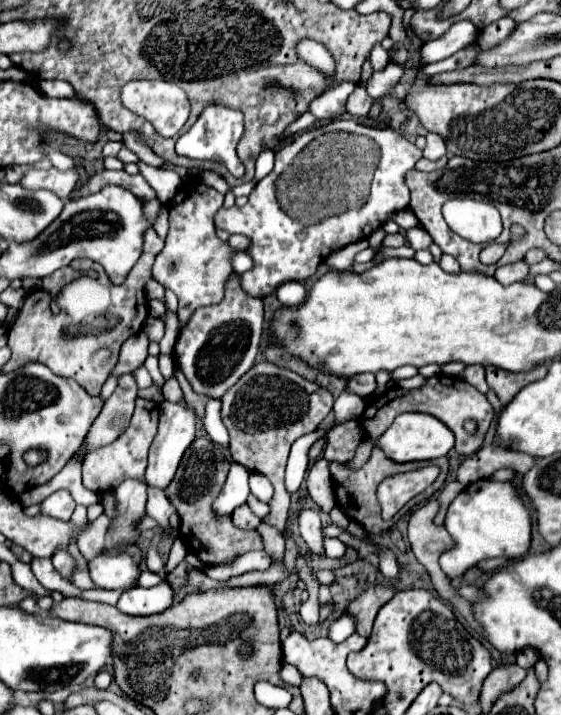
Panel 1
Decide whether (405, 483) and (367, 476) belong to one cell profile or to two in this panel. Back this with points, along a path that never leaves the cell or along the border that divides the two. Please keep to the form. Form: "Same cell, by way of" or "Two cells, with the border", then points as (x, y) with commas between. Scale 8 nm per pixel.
Two cells, with the border (401, 513), (398, 513), (392, 520), (383, 520), (380, 506), (376, 501), (379, 484), (389, 476), (415, 471), (431, 464)

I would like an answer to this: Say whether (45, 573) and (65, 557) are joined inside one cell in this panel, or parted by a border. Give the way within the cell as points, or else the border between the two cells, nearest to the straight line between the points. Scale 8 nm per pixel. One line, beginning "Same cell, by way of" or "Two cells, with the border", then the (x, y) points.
Two cells, with the border (52, 559), (52, 563), (55, 567), (55, 570), (57, 570), (57, 572), (59, 572), (59, 574), (61, 574), (61, 576), (65, 580), (71, 581)

